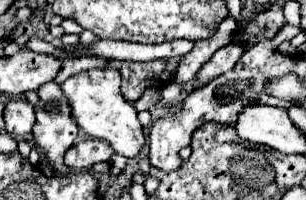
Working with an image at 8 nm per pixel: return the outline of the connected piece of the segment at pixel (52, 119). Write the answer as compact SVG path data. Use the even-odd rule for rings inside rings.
M47 82L39 88L39 96L41 96L41 102L35 106L35 114L37 114L37 122L35 122L35 128L31 132L31 138L35 142L35 148L41 150L47 158L47 162L55 168L55 172L59 174L67 174L69 168L63 164L63 156L65 152L73 146L75 138L77 138L77 132L79 132L79 126L75 124L75 120L71 118L71 110L69 110L69 102L67 98L63 96L61 88L57 82Z

